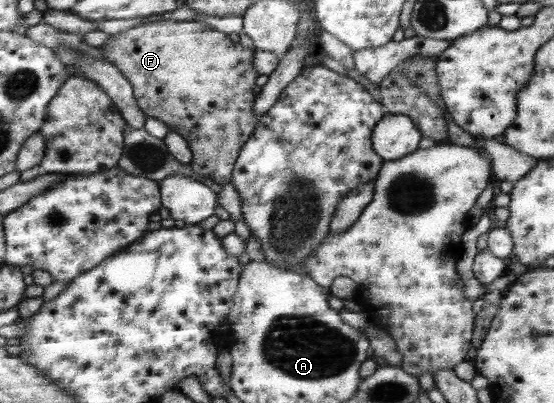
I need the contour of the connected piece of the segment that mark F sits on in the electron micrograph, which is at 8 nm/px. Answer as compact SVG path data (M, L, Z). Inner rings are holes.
M160 20L112 34L95 52L101 52L103 59L128 80L136 106L144 115L164 123L170 132L186 141L192 155L189 166L193 173L222 187L231 183L236 159L258 126L252 93L254 79L258 76L254 50L234 44L226 34L202 22Z

